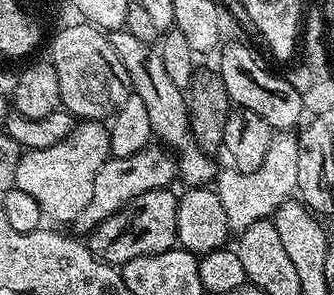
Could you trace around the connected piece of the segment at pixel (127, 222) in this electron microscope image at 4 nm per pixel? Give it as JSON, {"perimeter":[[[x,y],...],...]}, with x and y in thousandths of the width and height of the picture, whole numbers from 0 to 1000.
{"perimeter":[[[518,641],[458,644],[407,664],[371,705],[359,705],[323,746],[299,756],[287,776],[263,797],[269,851],[305,888],[329,902],[362,908],[383,881],[407,881],[419,868],[467,868],[479,854],[503,854],[524,844],[533,803],[527,800],[527,705],[533,702],[536,661],[518,658]]]}

